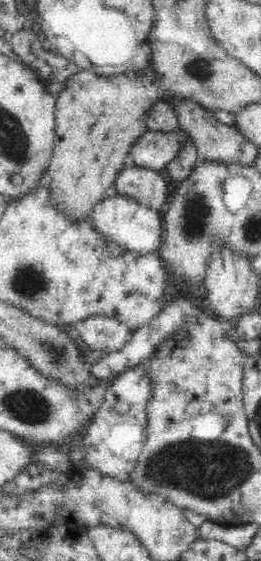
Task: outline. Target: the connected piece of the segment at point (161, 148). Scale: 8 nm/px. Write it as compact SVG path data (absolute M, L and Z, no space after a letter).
M182 129L174 132L146 130L131 147L129 163L134 166L162 171L169 161L176 159L189 135Z

